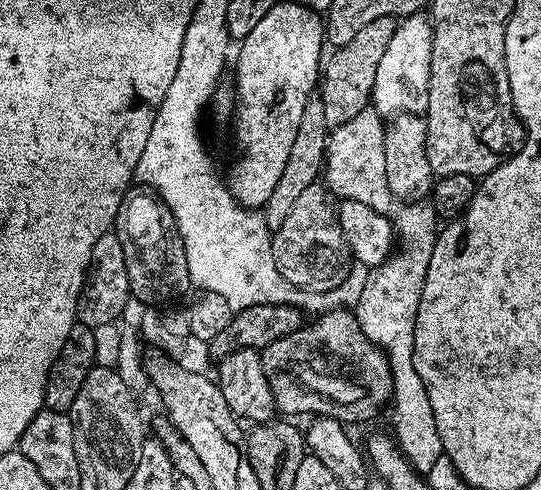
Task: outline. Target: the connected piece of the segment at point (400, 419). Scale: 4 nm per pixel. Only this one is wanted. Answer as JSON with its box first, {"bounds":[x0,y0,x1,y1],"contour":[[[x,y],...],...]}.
{"bounds":[322,106,445,474],"contour":[[[369,106],[350,122],[331,129],[322,174],[325,187],[333,197],[365,203],[386,217],[398,241],[398,250],[393,251],[383,264],[369,271],[362,298],[358,298],[354,313],[362,334],[376,344],[389,360],[393,374],[390,411],[392,428],[396,431],[394,439],[412,468],[426,474],[445,454],[438,426],[434,422],[434,410],[430,410],[426,386],[422,386],[422,378],[418,378],[418,370],[414,370],[414,326],[418,302],[422,302],[422,286],[426,282],[430,254],[436,245],[438,217],[431,203],[398,200],[390,190],[385,170],[385,127],[380,113]]]}

